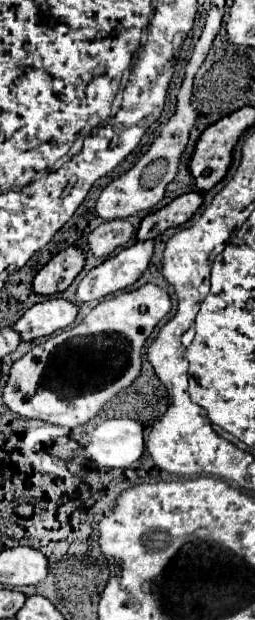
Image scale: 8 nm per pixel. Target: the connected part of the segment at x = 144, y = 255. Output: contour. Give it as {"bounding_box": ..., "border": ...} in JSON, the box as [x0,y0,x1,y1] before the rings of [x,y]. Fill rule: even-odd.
{"bounding_box":[77,240,153,302],"border":[[[153,240],[135,242],[115,256],[105,258],[99,266],[91,268],[77,288],[77,302],[99,300],[107,294],[131,286],[149,266],[153,256]]]}

